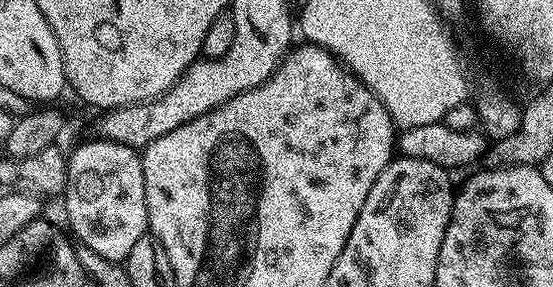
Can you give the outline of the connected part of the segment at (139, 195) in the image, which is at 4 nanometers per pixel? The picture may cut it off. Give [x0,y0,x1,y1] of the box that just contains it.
[64,137,150,263]

